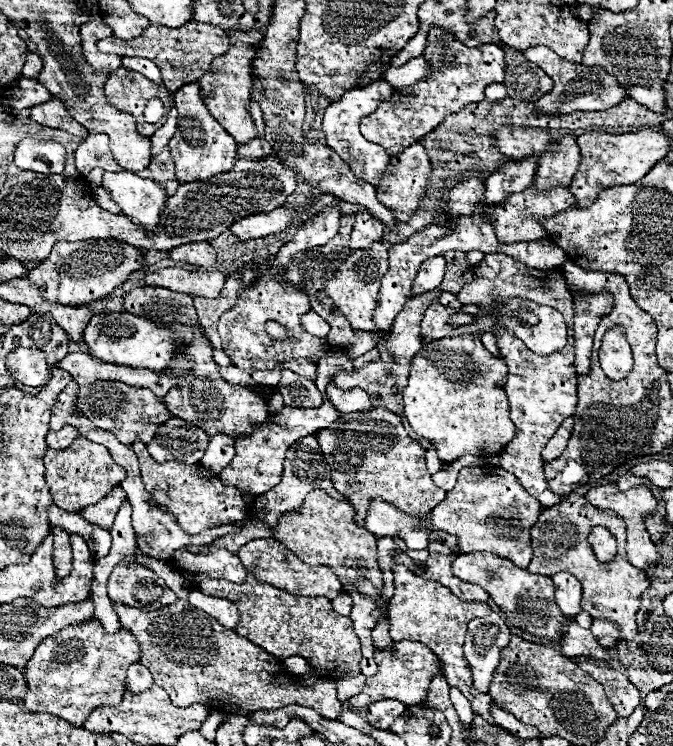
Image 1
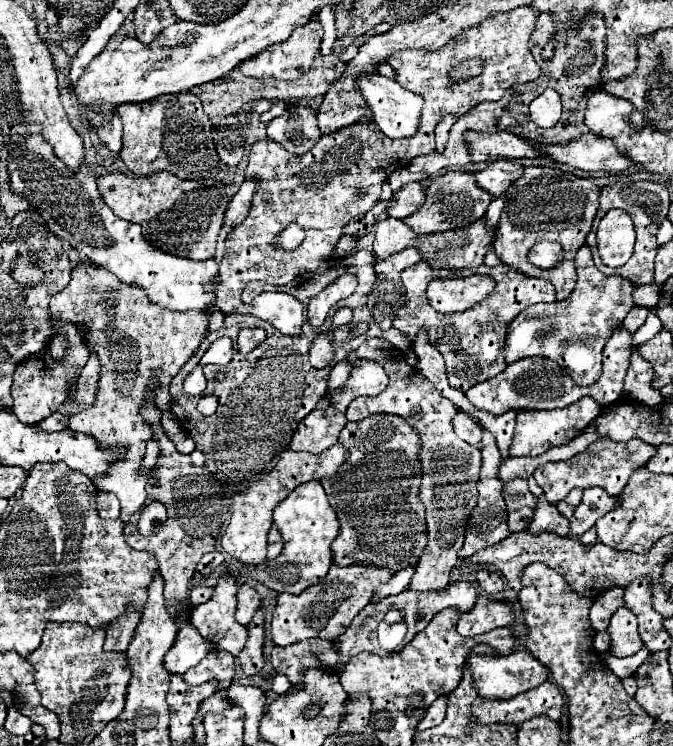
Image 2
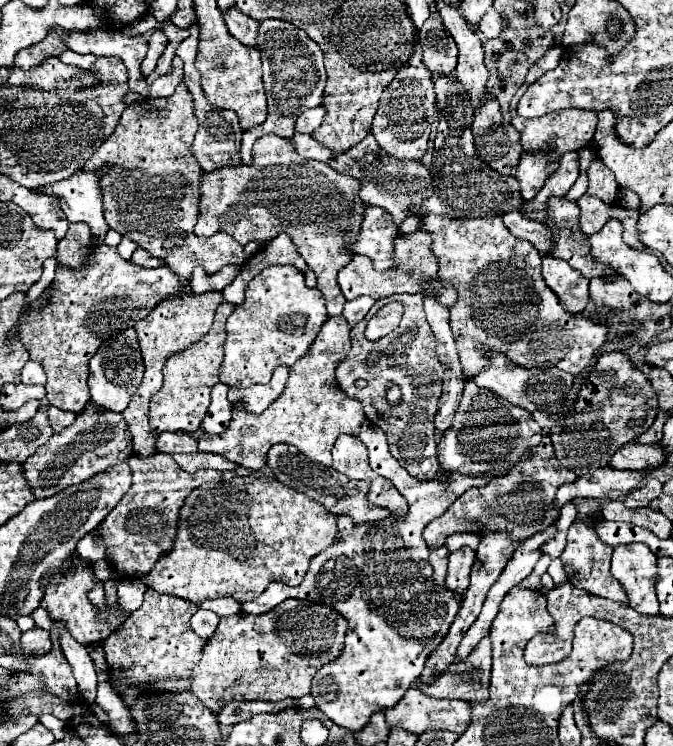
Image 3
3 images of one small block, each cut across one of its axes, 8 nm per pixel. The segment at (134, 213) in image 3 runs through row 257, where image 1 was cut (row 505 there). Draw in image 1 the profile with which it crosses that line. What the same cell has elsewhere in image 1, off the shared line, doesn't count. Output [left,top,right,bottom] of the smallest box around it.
[132,442,246,536]

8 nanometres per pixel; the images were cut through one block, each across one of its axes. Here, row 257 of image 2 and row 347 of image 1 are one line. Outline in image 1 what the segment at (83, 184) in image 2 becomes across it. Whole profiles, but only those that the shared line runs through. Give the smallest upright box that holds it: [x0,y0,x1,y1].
[82,312,192,372]

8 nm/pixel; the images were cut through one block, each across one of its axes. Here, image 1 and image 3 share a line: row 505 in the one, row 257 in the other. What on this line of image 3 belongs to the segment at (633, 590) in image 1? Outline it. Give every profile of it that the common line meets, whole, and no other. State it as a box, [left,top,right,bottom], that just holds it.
[546,198,616,278]

